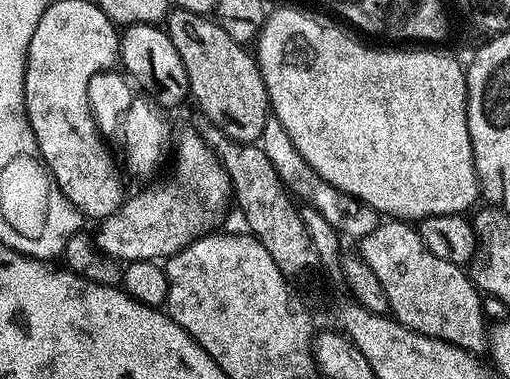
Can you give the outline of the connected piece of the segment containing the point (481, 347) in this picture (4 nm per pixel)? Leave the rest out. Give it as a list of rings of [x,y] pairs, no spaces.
[[[407,221],[380,222],[379,227],[365,237],[365,243],[367,252],[362,252],[361,258],[376,273],[384,300],[399,323],[474,355],[488,350],[483,297],[460,264],[444,261],[429,253],[418,230]]]

